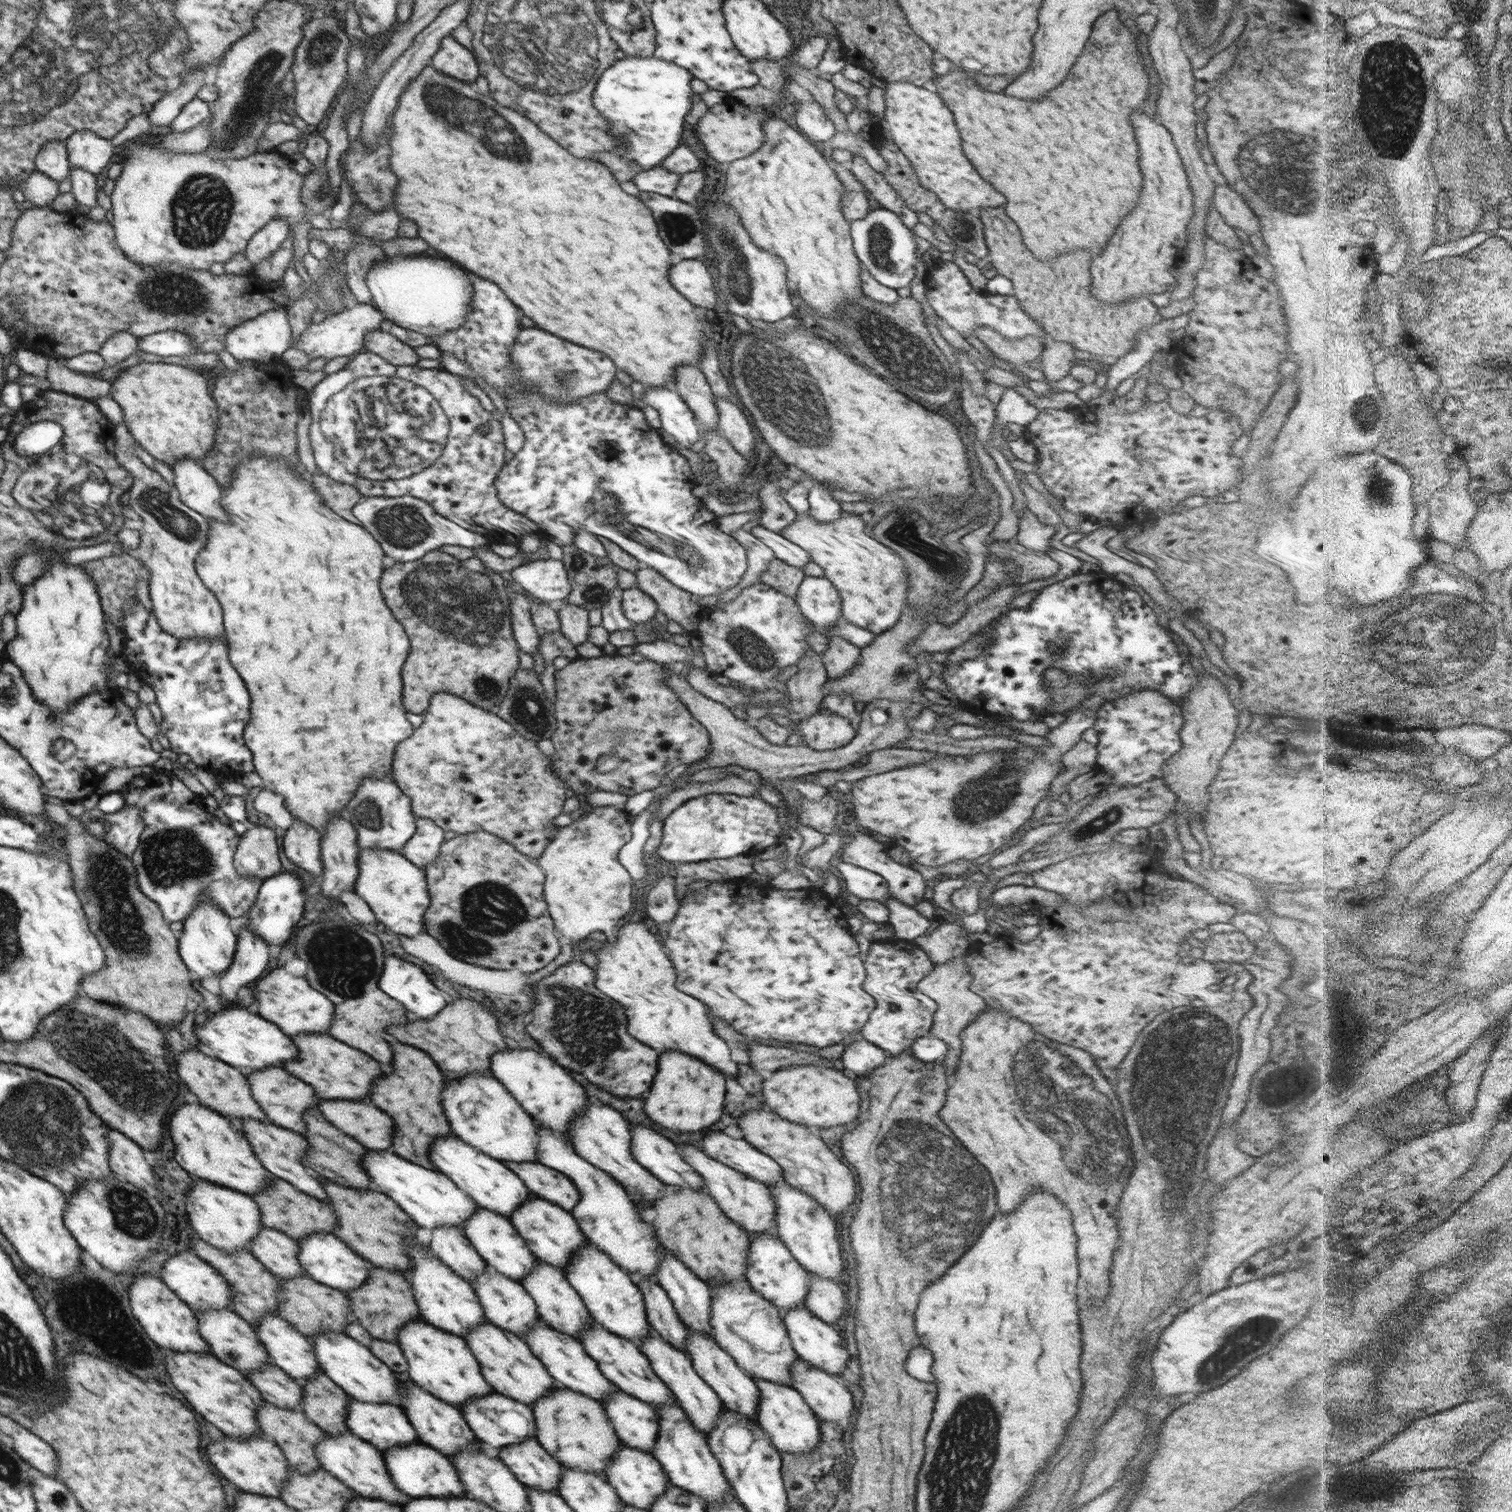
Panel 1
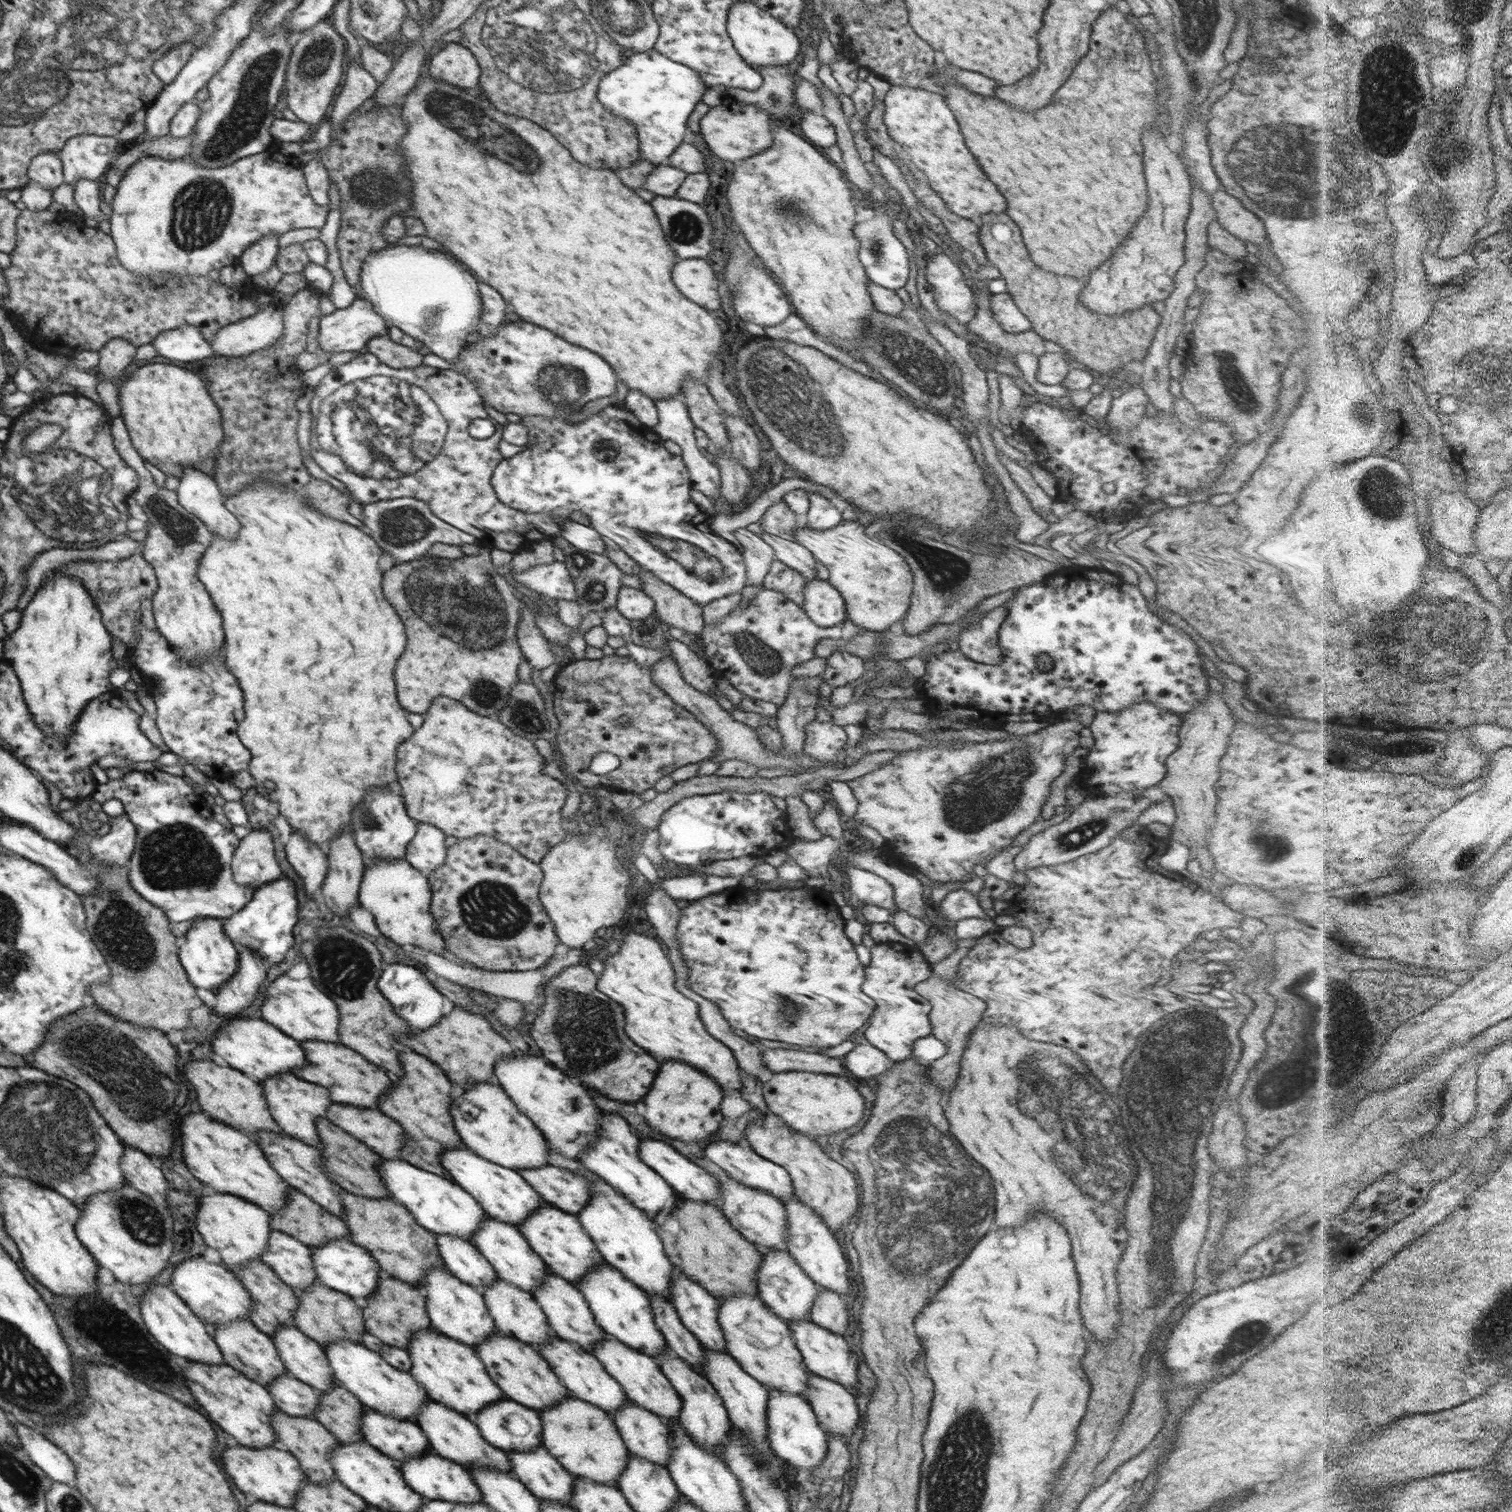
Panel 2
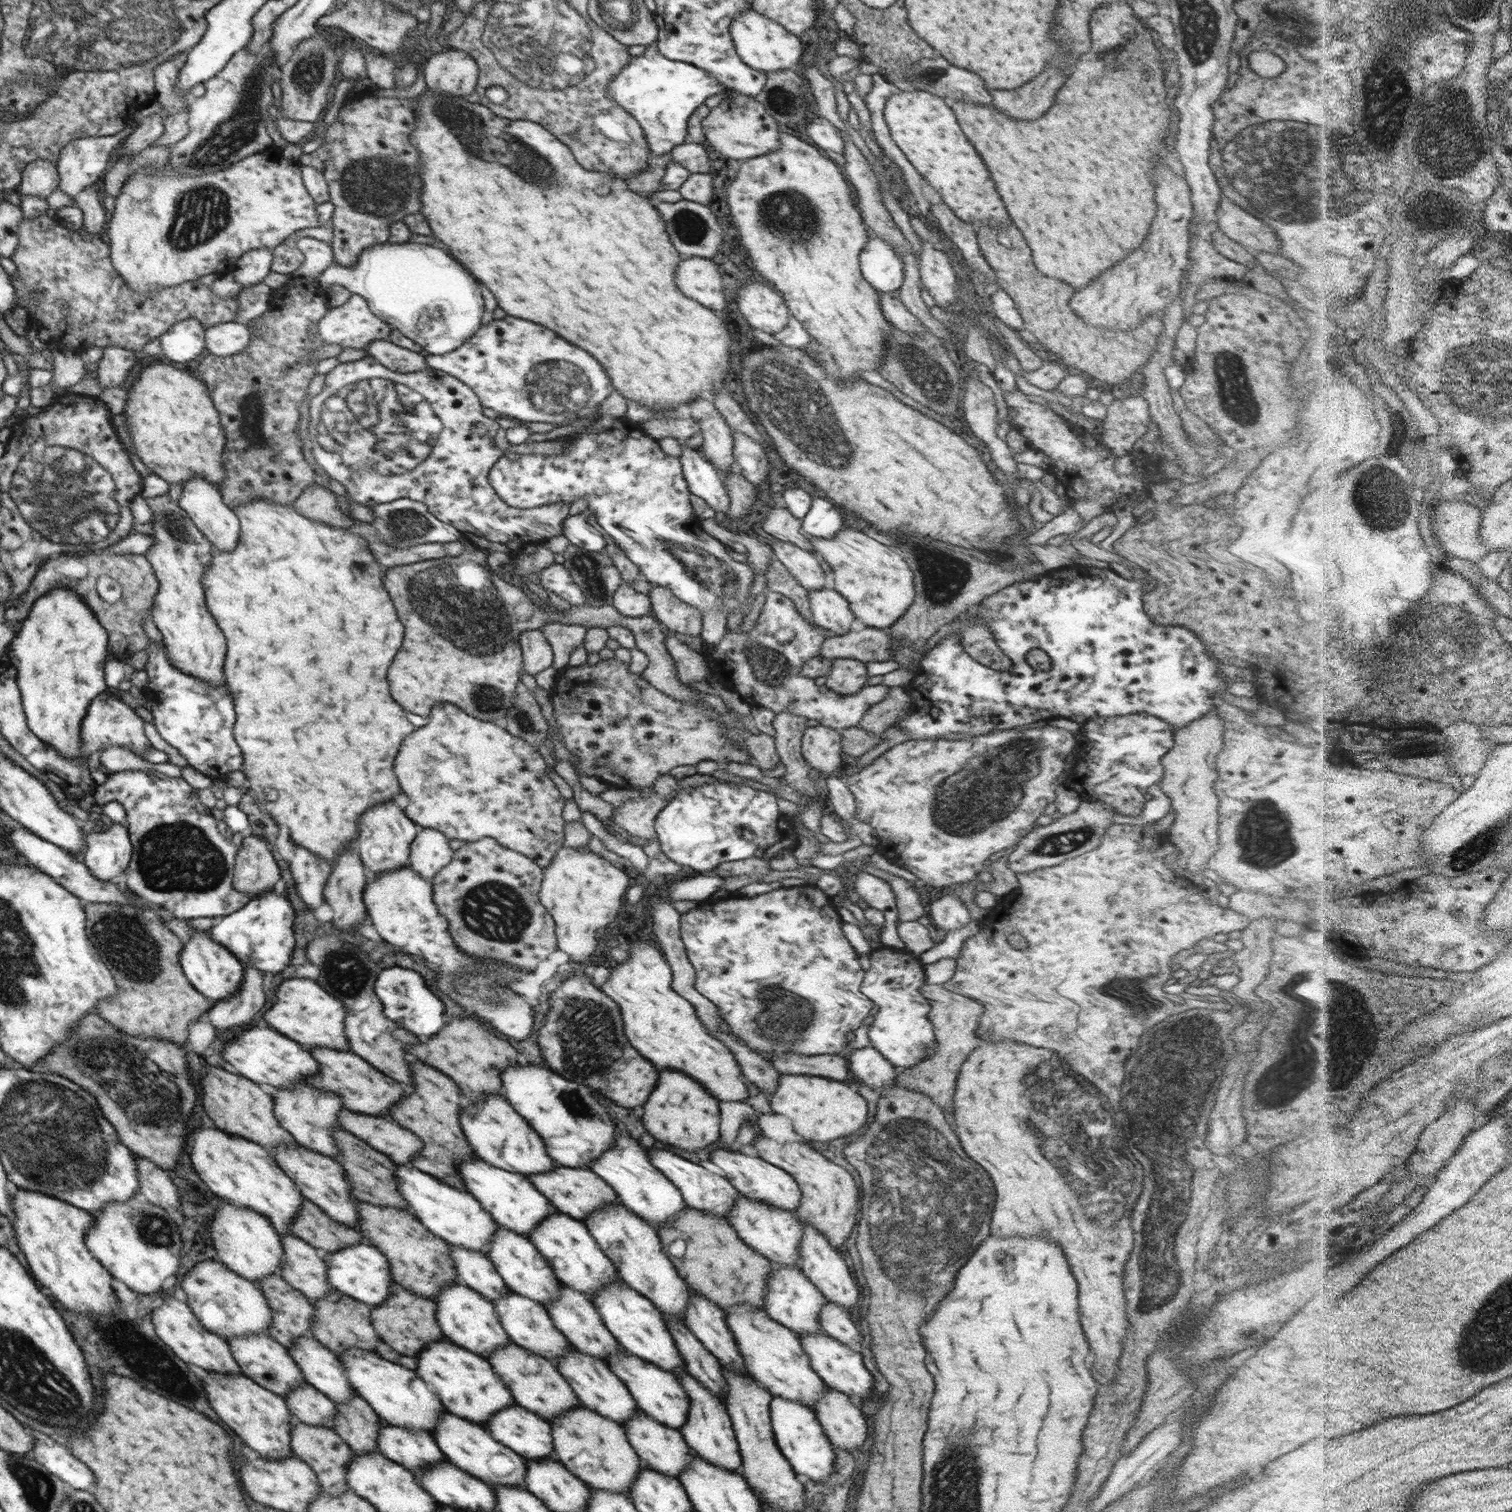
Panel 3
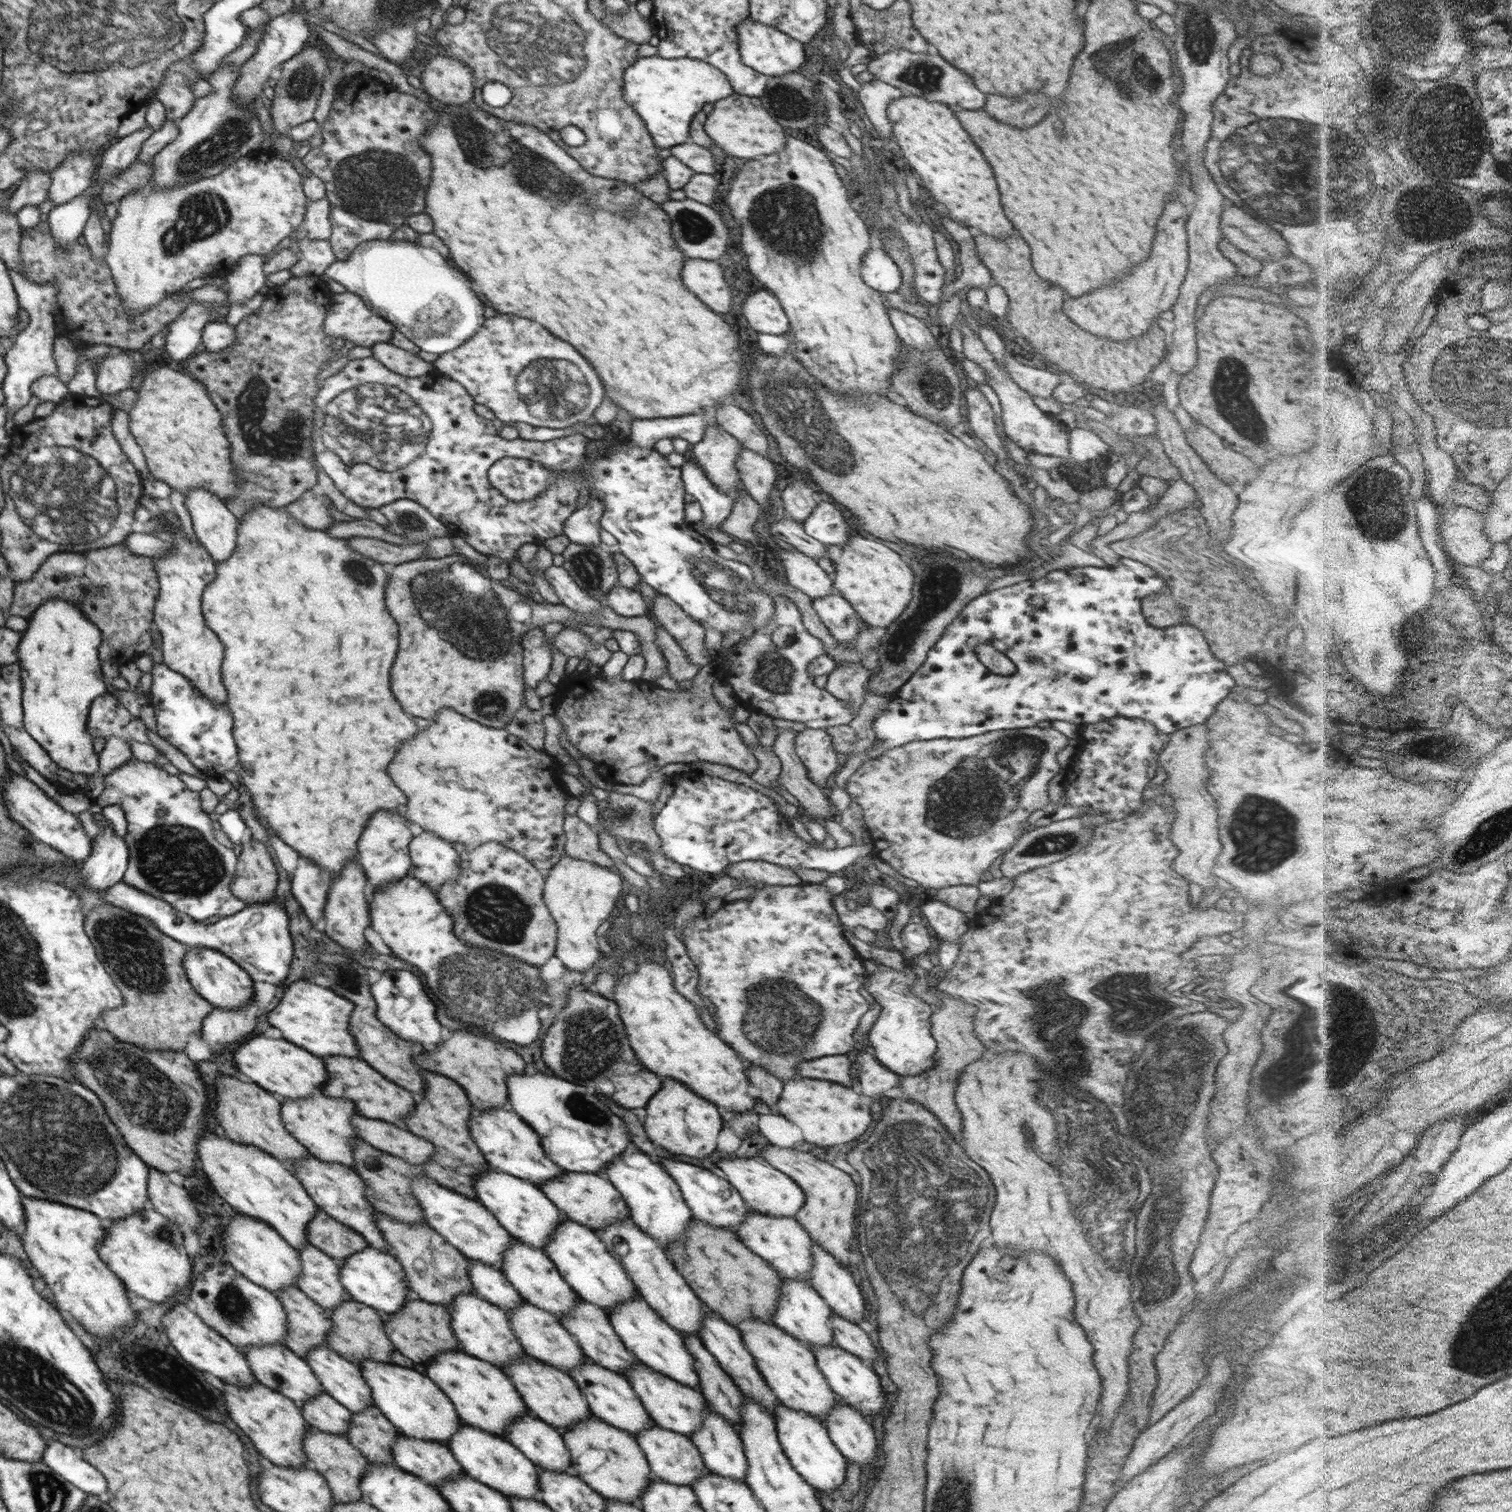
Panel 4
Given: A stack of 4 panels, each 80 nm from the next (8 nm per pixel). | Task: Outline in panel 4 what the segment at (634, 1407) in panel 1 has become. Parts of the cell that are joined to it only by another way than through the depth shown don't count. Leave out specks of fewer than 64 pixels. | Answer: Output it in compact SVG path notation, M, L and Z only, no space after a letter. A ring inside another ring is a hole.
M650 1425L634 1437L650 1465L652 1476L656 1480L664 1480L664 1482L670 1482L676 1486L692 1488L700 1480L701 1474L707 1470L700 1451L683 1434L666 1430L658 1425Z

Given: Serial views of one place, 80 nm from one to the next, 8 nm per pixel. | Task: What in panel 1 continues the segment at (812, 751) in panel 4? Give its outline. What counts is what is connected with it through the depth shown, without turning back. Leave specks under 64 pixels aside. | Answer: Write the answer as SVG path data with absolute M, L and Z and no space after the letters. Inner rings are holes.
M816 713L802 719L798 725L809 749L822 751L840 749L849 744L857 732L854 732L848 718L837 713L826 715Z

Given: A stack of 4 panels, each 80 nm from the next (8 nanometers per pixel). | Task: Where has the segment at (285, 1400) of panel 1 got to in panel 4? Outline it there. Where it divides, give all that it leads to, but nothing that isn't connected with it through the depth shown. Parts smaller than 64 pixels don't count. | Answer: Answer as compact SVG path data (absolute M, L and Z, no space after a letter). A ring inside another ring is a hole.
M320 1393L302 1403L300 1407L309 1426L347 1438L352 1411L328 1393Z

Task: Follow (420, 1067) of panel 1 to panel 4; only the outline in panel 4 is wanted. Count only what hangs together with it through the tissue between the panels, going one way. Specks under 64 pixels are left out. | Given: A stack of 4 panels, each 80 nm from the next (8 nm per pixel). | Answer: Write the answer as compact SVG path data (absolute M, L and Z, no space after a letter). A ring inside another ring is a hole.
M420 1070L420 1073L425 1089L415 1100L413 1113L403 1120L403 1127L433 1144L435 1151L429 1161L421 1165L430 1179L451 1191L477 1200L473 1180L478 1173L492 1168L470 1134L469 1120L473 1106L465 1089L451 1078L432 1071Z

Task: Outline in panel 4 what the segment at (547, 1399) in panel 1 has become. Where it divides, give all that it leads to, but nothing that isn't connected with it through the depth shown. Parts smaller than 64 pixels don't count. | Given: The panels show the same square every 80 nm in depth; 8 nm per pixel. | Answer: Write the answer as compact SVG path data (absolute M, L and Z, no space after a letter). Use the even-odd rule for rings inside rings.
M590 1417L561 1435L571 1454L573 1473L604 1498L640 1505L641 1494L654 1484L650 1465L637 1440L598 1417Z

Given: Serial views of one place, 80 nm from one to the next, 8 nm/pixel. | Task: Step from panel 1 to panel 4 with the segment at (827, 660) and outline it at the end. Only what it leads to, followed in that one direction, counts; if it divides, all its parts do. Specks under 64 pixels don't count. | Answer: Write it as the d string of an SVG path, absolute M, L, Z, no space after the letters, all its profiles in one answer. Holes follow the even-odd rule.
M838 663L828 675L825 689L839 701L844 701L857 714L867 694L870 672L862 663Z

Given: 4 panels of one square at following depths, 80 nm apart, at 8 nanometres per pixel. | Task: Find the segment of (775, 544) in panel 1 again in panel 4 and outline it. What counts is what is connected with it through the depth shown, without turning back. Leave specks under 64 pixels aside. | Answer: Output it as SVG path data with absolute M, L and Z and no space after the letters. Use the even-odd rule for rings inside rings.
M778 549L779 562L784 566L789 583L812 600L836 592L833 579L817 563L816 559L798 549Z

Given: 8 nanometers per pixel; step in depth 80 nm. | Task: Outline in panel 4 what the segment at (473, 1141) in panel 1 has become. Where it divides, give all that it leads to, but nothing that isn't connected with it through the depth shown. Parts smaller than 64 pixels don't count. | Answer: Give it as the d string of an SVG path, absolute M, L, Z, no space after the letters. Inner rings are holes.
M508 1106L496 1107L489 1111L480 1111L473 1107L469 1129L473 1141L492 1169L530 1181L536 1186L564 1172L553 1160L549 1159L542 1148L538 1133Z

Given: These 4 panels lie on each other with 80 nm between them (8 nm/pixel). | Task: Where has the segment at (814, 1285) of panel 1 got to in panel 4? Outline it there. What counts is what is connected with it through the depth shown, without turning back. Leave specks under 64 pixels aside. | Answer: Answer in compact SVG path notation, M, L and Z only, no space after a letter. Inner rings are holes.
M834 1312L829 1321L833 1328L833 1337L837 1347L860 1357L870 1367L876 1358L882 1356L870 1341L868 1328L858 1326L852 1321L839 1317Z

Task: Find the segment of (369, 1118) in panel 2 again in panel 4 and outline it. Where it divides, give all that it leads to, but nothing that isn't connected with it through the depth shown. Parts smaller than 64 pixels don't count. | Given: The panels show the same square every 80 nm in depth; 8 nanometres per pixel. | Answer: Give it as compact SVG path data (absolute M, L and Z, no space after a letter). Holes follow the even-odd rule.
M354 1115L351 1123L360 1139L410 1164L423 1165L435 1151L431 1142L412 1134L403 1126L367 1119L362 1115Z

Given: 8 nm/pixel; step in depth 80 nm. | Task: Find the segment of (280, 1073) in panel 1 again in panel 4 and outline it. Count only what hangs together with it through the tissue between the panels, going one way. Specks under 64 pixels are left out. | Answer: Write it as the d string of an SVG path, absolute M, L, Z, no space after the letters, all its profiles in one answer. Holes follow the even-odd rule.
M316 1094L305 1099L285 1099L281 1103L281 1119L286 1130L309 1150L309 1154L322 1162L338 1163L353 1170L353 1142L360 1139L351 1123L354 1115L360 1115L355 1110L351 1100Z

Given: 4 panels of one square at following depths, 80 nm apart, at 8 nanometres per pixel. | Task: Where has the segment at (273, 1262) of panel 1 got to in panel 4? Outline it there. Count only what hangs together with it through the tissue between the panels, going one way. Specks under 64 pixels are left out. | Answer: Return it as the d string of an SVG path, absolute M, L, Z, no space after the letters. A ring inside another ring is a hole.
M311 1245L296 1251L302 1264L302 1274L295 1286L306 1296L326 1310L334 1310L339 1304L352 1300L340 1283L342 1266L339 1261Z

